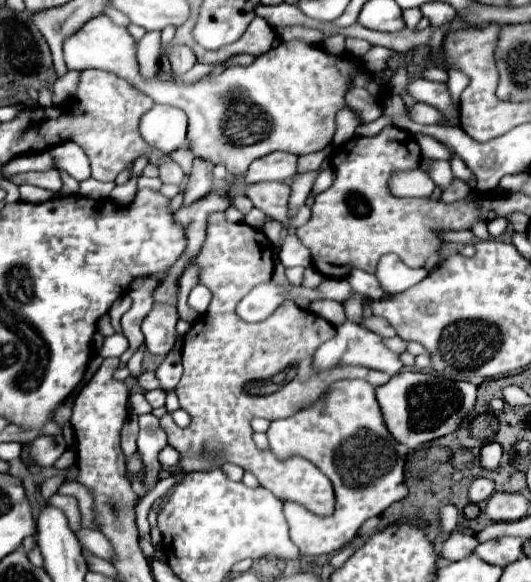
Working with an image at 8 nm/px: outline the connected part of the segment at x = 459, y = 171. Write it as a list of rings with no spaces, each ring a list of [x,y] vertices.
[[[454,156],[452,158],[452,172],[454,172],[454,176],[456,178],[460,178],[460,180],[466,180],[466,182],[470,182],[470,178],[472,178],[472,172],[462,164],[462,160],[458,158],[458,156]]]

